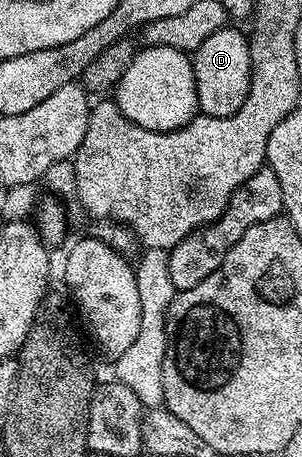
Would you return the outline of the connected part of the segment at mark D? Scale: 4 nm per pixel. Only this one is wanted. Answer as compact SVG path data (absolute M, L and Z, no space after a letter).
M225 26L214 30L214 34L210 34L210 38L206 38L206 42L202 42L202 46L198 46L198 50L190 56L194 70L194 86L198 90L198 109L203 115L214 118L226 118L238 114L238 110L242 110L242 102L246 102L252 81L248 36L232 27Z

